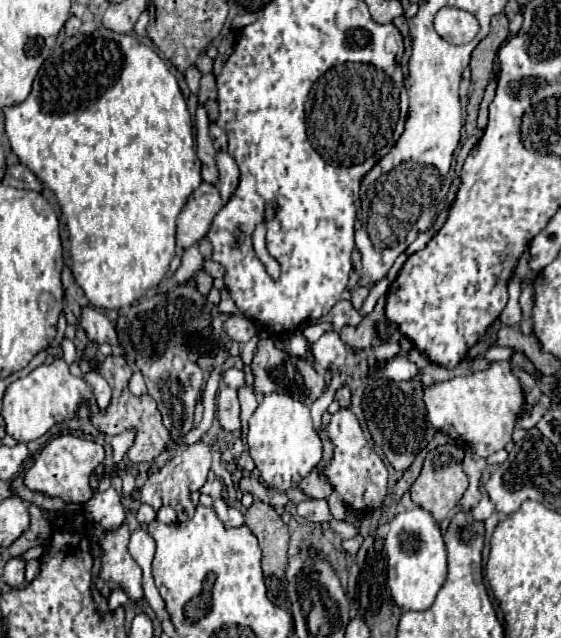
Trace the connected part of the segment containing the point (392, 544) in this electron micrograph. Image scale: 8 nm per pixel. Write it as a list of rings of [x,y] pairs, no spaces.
[[[423,508],[397,514],[385,536],[385,550],[389,560],[389,588],[397,606],[403,610],[427,610],[447,578],[447,550],[435,518]]]

